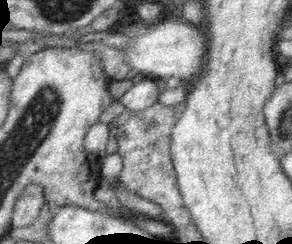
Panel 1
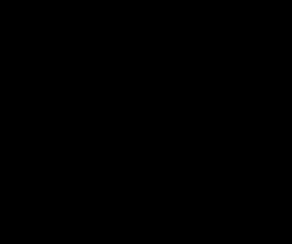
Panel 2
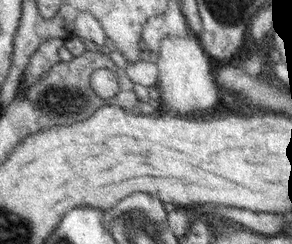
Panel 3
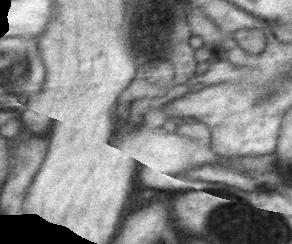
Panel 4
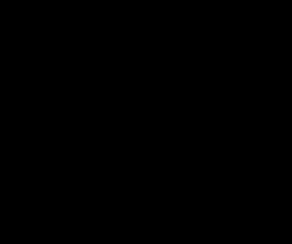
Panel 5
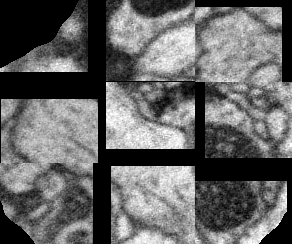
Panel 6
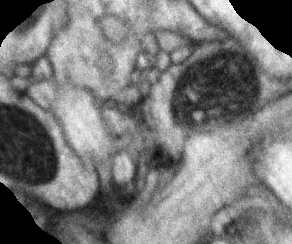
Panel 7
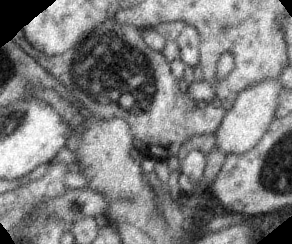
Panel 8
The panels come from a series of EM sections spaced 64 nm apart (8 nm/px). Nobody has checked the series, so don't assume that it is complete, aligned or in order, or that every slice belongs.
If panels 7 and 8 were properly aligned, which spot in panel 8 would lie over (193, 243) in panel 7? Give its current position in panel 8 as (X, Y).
(112, 227)

